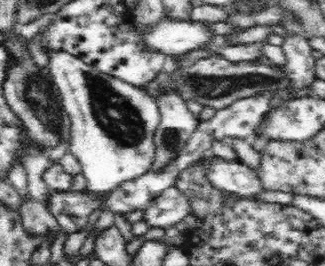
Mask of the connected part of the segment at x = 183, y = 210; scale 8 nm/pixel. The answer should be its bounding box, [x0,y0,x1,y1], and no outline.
[143,186,191,228]

